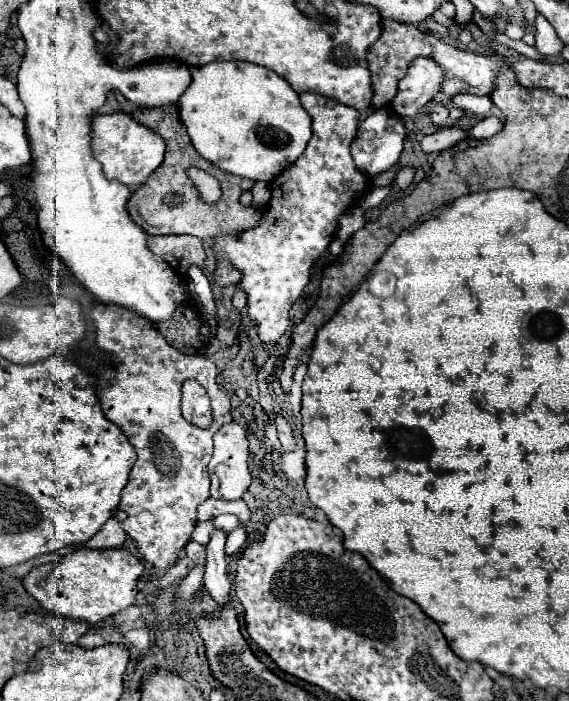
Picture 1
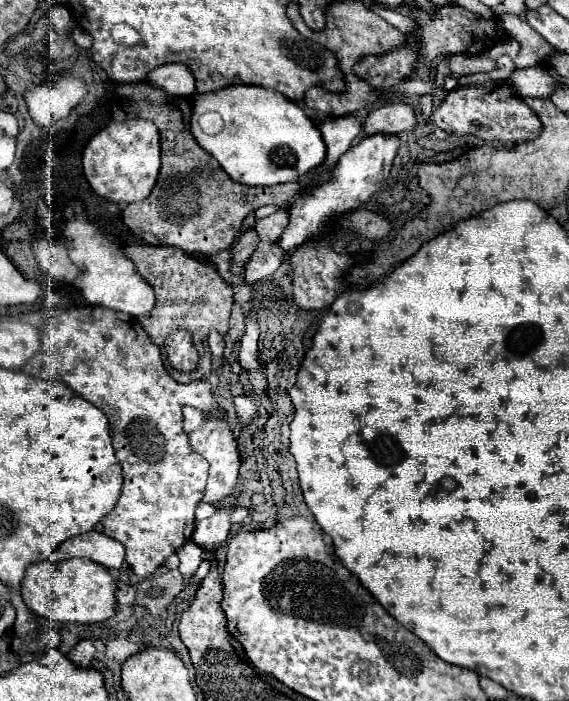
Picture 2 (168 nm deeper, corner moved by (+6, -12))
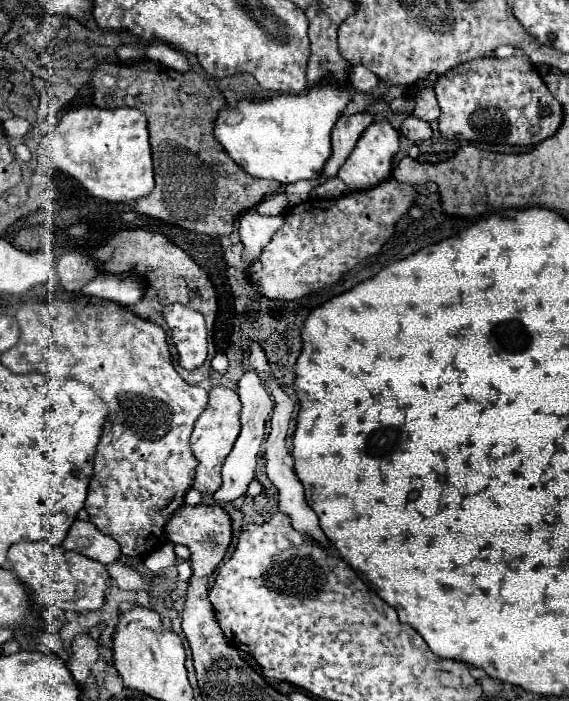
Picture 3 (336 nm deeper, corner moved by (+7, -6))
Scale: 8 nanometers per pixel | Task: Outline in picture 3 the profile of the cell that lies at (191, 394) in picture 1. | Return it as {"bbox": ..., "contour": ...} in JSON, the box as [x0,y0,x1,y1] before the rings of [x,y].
{"bbox":[190,386,240,494],"contour":[[[214,386],[210,390],[210,400],[208,400],[208,410],[204,410],[204,414],[196,420],[192,438],[190,438],[190,446],[192,446],[192,454],[198,460],[196,466],[196,478],[192,488],[196,488],[202,494],[214,494],[220,486],[222,486],[222,464],[226,460],[226,456],[232,452],[232,446],[238,438],[240,432],[240,398],[236,394],[236,390],[226,388],[226,386]]]}

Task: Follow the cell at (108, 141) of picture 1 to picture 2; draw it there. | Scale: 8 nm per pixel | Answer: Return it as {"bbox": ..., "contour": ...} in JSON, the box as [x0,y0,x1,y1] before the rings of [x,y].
{"bbox":[83,122,159,202],"contour":[[[111,122],[95,134],[83,150],[83,174],[91,188],[111,202],[137,202],[149,196],[159,174],[159,132],[153,122]]]}

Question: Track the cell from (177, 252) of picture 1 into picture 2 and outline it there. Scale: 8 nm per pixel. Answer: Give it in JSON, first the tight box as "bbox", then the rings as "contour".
{"bbox":[125,242,233,382],"contour":[[[133,242],[125,246],[127,256],[135,262],[139,274],[153,286],[155,290],[155,312],[141,316],[139,322],[141,326],[147,330],[147,334],[151,336],[153,342],[157,342],[159,346],[163,346],[165,338],[173,332],[173,330],[189,330],[193,344],[199,352],[199,364],[195,368],[195,372],[179,372],[175,368],[171,368],[167,364],[167,370],[173,378],[177,378],[179,382],[189,382],[193,378],[205,378],[211,370],[211,352],[207,346],[207,334],[211,328],[219,330],[221,334],[227,334],[229,330],[229,314],[231,314],[231,306],[233,306],[233,286],[227,284],[213,266],[191,258],[189,254],[185,254],[179,248],[173,246],[151,246],[151,244],[141,244],[141,242]]]}

